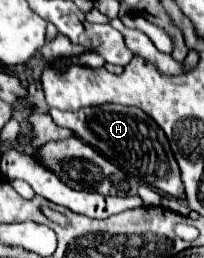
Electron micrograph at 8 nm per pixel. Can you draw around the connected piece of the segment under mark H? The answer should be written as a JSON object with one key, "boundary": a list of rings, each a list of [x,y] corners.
{"boundary":[[[105,103],[97,107],[83,107],[79,111],[59,111],[59,109],[49,111],[51,111],[49,115],[59,127],[71,129],[81,141],[93,145],[99,153],[103,153],[103,157],[107,157],[113,165],[123,169],[123,173],[133,175],[141,183],[147,183],[149,187],[155,187],[177,199],[185,197],[179,167],[171,153],[169,141],[163,129],[143,109]]]}

